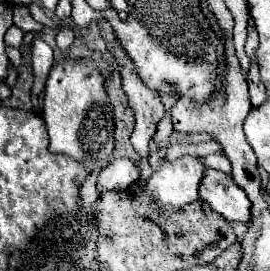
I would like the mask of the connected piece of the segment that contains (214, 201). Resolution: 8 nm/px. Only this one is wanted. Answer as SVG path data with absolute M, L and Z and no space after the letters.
M207 170L199 186L199 196L229 222L251 222L251 200L231 176L219 170Z

